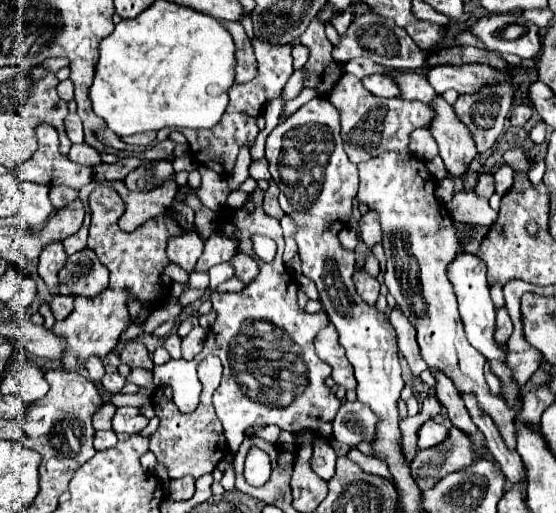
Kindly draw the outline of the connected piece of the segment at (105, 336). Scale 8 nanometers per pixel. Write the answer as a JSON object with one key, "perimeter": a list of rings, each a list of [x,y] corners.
{"perimeter":[[[111,187],[93,189],[93,193],[89,195],[89,207],[91,207],[91,225],[89,225],[87,247],[93,249],[99,261],[109,269],[109,287],[93,297],[77,295],[73,313],[63,321],[55,321],[53,331],[61,335],[67,343],[67,353],[63,355],[63,365],[67,369],[79,365],[77,357],[87,359],[89,355],[97,355],[103,359],[111,349],[115,349],[121,333],[133,323],[133,317],[127,307],[129,301],[137,299],[143,305],[157,307],[163,301],[163,297],[167,299],[171,289],[171,279],[165,275],[165,267],[169,265],[165,247],[169,237],[183,233],[181,225],[175,221],[175,217],[169,211],[145,221],[141,227],[137,227],[131,233],[121,231],[117,221],[123,215],[123,201]]]}

